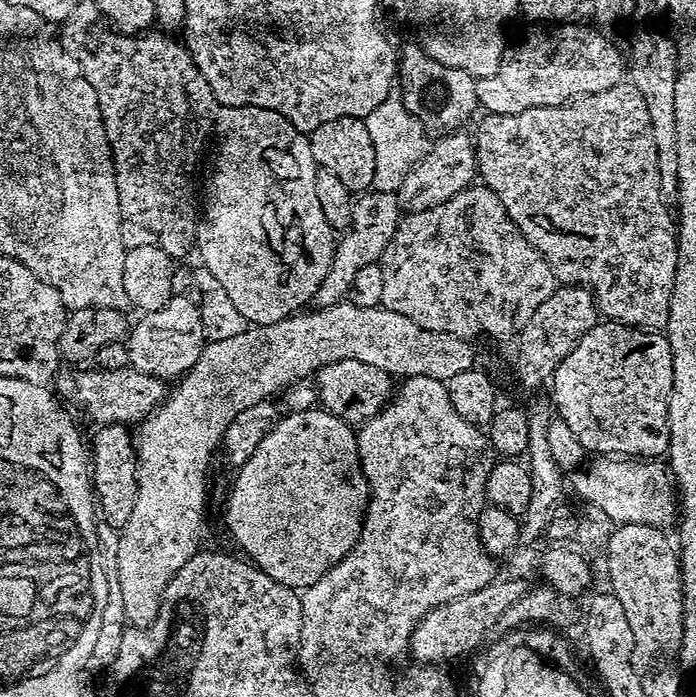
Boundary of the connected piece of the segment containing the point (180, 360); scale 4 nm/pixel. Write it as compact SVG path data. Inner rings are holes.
M173 296L171 302L162 306L162 310L145 312L139 318L140 321L131 325L126 337L126 347L128 349L128 362L131 367L137 368L142 374L158 376L161 380L168 382L173 378L180 378L185 372L190 371L191 367L198 362L205 346L204 335L202 334L202 318L200 309L195 303L191 304L188 296Z

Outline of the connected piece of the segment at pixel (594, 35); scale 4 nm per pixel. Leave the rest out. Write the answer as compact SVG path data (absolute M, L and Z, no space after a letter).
M561 22L555 26L545 27L544 32L532 32L525 38L521 44L516 44L507 49L502 58L502 62L498 66L498 70L494 70L494 74L489 76L482 76L477 79L476 93L480 99L479 107L485 113L494 116L505 116L506 114L522 114L522 110L534 110L535 108L545 108L546 106L562 106L574 100L581 99L586 96L593 96L594 94L602 94L604 90L610 90L614 86L622 83L626 76L626 56L619 52L606 37L600 32L595 32L592 28L587 28L584 24L576 24L577 22Z

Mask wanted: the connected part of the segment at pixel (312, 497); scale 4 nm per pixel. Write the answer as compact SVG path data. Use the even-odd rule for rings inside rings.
M319 407L308 408L305 412L288 412L281 415L275 428L268 432L266 438L254 450L254 454L245 464L239 465L236 481L228 492L228 505L224 508L224 524L232 535L232 540L241 548L239 551L256 567L262 569L274 582L282 582L282 586L303 590L312 587L322 574L326 574L344 557L352 551L360 531L364 528L364 512L368 509L368 479L364 476L364 468L360 464L360 454L356 445L356 432L353 425L339 420L334 414L321 410Z

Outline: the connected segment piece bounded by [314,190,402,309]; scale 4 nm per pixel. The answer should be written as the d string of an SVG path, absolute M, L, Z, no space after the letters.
M369 190L355 197L352 206L352 227L339 237L336 252L332 255L332 265L322 278L322 286L318 286L314 297L317 309L329 308L341 303L350 290L350 282L358 275L362 266L370 266L379 261L381 254L386 250L390 238L394 238L396 228L400 225L402 211L397 197L391 192L376 192Z

